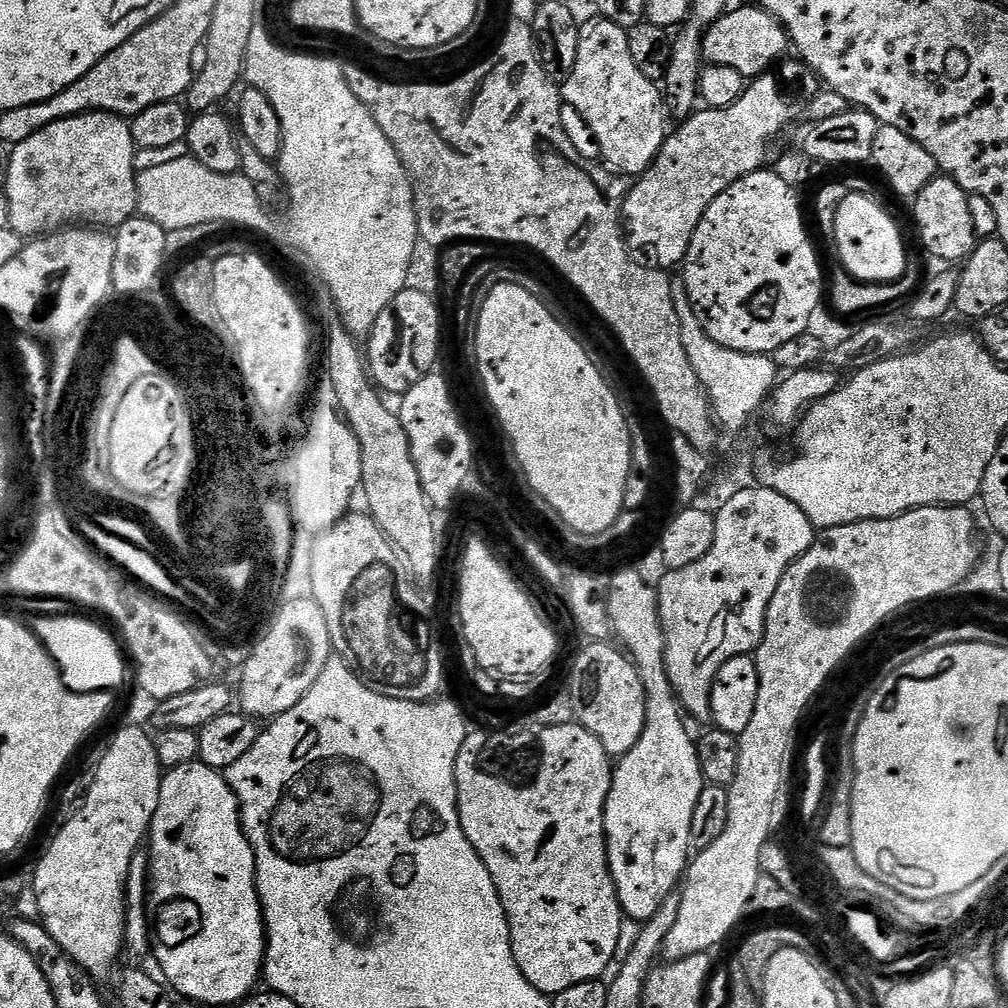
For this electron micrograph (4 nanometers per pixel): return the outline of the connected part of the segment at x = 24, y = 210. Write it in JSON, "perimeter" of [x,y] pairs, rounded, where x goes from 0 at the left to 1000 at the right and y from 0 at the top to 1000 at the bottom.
{"perimeter":[[[82,111],[40,127],[12,148],[10,173],[2,188],[3,193],[8,193],[7,221],[22,236],[39,236],[76,220],[83,224],[124,222],[137,210],[136,172],[131,168],[135,150],[128,120],[112,111]]]}

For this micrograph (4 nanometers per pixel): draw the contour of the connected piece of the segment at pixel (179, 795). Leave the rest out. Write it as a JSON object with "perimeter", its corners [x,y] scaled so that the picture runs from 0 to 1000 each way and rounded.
{"perimeter":[[[197,756],[182,758],[176,762],[168,762],[162,767],[159,775],[159,791],[157,792],[157,804],[151,813],[151,819],[145,829],[145,841],[147,837],[147,849],[151,854],[147,857],[147,873],[145,872],[145,901],[148,906],[155,908],[149,917],[149,934],[151,933],[151,944],[163,963],[162,971],[168,977],[172,976],[183,988],[190,992],[203,992],[206,996],[230,996],[251,987],[254,971],[260,968],[260,953],[262,950],[262,938],[264,926],[262,923],[262,907],[258,904],[258,889],[254,885],[254,848],[252,847],[246,829],[242,826],[242,820],[238,814],[238,797],[234,795],[234,789],[226,779],[221,765],[209,762]]]}

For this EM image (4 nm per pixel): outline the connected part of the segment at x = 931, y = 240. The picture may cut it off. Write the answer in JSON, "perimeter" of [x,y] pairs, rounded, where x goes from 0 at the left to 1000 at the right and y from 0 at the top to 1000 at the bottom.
{"perimeter":[[[939,173],[930,174],[907,195],[909,202],[909,222],[913,225],[913,238],[925,254],[933,258],[955,260],[970,241],[966,220],[962,220],[961,191],[951,187],[947,179]]]}

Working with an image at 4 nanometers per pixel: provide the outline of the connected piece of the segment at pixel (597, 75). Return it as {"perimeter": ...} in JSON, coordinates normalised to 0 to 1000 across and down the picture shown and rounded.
{"perimeter":[[[598,18],[583,20],[574,25],[573,54],[571,64],[567,70],[566,82],[571,82],[571,100],[567,107],[579,118],[581,126],[587,130],[589,138],[595,142],[599,155],[615,171],[624,171],[627,177],[634,176],[642,171],[651,160],[655,147],[659,144],[661,130],[659,131],[659,99],[652,80],[646,75],[637,73],[635,64],[629,62],[623,32],[609,22]]]}

